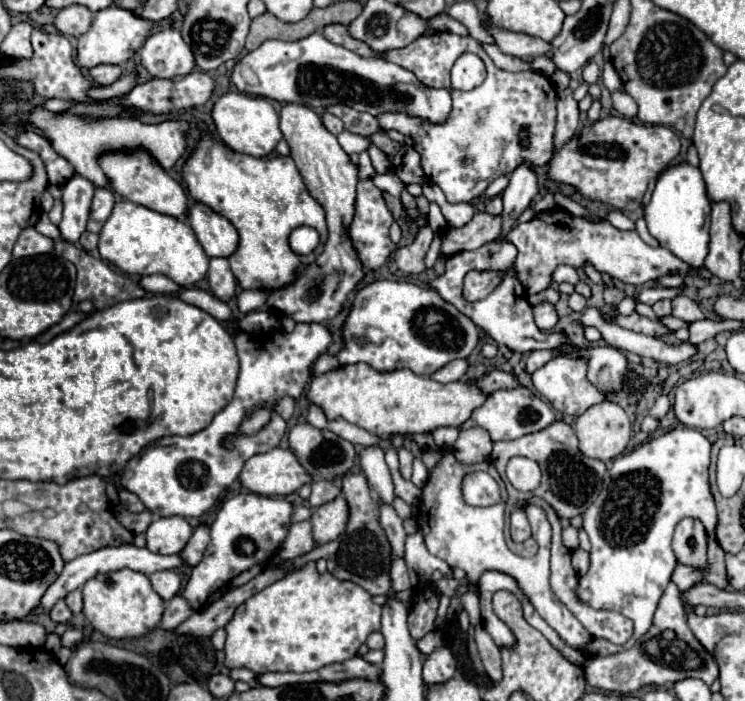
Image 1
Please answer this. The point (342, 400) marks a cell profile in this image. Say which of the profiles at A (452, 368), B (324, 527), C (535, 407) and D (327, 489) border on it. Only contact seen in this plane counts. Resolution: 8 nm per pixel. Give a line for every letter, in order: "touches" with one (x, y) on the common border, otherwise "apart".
A: touches (443, 382)
B: apart
C: touches (473, 410)
D: apart

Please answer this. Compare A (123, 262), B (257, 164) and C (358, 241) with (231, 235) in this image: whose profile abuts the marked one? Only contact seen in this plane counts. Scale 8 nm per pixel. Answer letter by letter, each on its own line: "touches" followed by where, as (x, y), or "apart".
A: touches (196, 238)
B: touches (223, 217)
C: apart

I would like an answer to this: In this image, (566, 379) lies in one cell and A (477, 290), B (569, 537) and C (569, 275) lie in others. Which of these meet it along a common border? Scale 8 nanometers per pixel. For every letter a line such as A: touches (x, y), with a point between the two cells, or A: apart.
A: apart
B: apart
C: apart

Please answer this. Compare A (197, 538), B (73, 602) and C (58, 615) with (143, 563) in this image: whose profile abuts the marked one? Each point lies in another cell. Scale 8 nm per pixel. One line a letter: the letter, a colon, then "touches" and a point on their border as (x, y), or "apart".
A: touches (183, 559)
B: touches (71, 591)
C: touches (55, 604)

